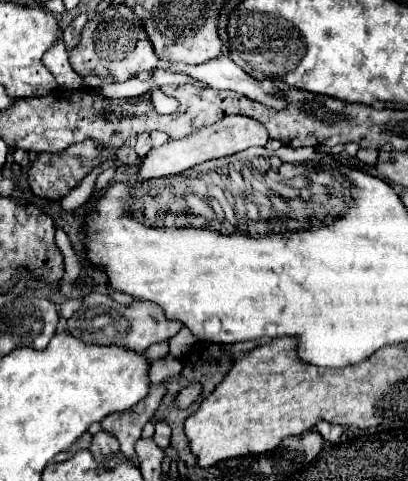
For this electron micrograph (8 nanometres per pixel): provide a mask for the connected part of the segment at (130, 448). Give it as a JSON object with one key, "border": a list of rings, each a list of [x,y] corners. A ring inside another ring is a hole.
{"border":[[[152,385],[148,397],[140,401],[134,409],[124,411],[124,413],[112,413],[102,421],[102,429],[112,433],[120,441],[120,453],[126,455],[134,465],[138,465],[138,457],[134,453],[134,443],[140,439],[142,427],[154,419],[154,413],[166,393],[166,387]]]}

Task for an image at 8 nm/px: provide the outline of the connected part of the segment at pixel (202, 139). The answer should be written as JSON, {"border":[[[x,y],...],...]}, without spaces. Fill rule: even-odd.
{"border":[[[228,115],[210,127],[202,127],[202,129],[190,133],[184,139],[170,139],[162,147],[152,147],[148,151],[148,155],[142,157],[142,163],[138,169],[138,183],[158,179],[158,177],[178,175],[178,173],[184,173],[204,161],[234,155],[234,153],[240,153],[248,147],[266,145],[266,141],[268,141],[268,131],[264,129],[264,125],[260,125],[260,121],[244,117],[244,115]]]}

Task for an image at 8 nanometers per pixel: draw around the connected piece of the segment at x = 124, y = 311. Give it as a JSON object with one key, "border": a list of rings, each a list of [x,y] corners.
{"border":[[[90,293],[84,297],[80,309],[68,319],[68,333],[84,343],[96,345],[122,345],[144,353],[152,343],[168,341],[182,329],[180,321],[168,321],[164,311],[150,301],[134,301],[132,305],[120,305],[110,295]]]}

